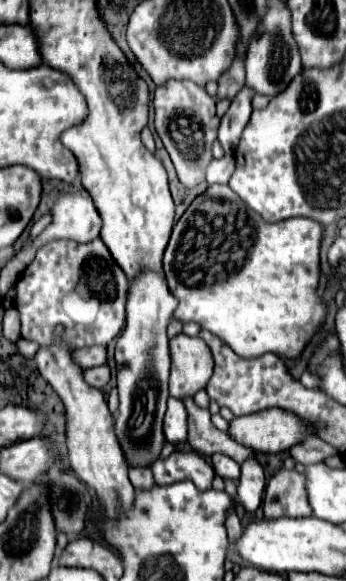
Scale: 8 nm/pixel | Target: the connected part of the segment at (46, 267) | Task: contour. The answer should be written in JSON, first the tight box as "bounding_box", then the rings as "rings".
{"bounding_box":[16,238,128,348],"rings":[[[100,238],[78,244],[72,240],[54,240],[42,246],[34,258],[34,262],[22,272],[18,278],[18,294],[16,294],[16,308],[22,320],[22,338],[36,340],[40,346],[46,346],[54,338],[54,328],[62,328],[64,340],[72,348],[84,348],[102,344],[106,346],[112,338],[120,334],[126,322],[126,292],[128,292],[128,278],[104,246]]]}

